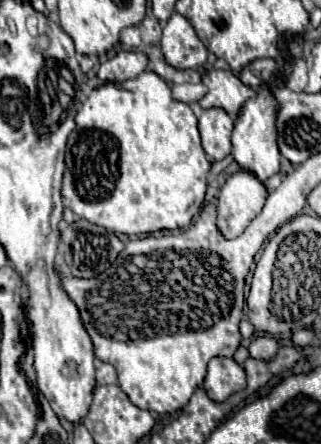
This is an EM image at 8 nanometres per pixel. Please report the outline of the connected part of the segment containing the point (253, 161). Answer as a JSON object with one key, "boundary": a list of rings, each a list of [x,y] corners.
{"boundary":[[[264,87],[258,91],[254,99],[250,99],[244,105],[242,113],[236,119],[234,133],[232,133],[232,157],[242,169],[250,171],[262,183],[280,171],[280,151],[276,143],[274,115],[276,115],[276,101],[272,97],[272,87]]]}

